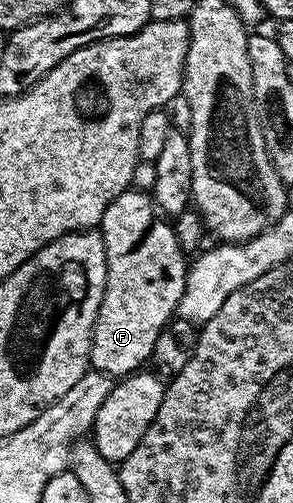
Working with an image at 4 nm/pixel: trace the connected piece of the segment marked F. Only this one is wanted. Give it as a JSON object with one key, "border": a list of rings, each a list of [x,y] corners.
{"border":[[[127,189],[104,209],[100,224],[106,250],[106,288],[90,342],[90,367],[111,377],[133,375],[151,358],[156,337],[167,330],[166,323],[175,318],[178,302],[184,293],[188,259],[176,241],[173,226],[160,214],[153,198],[145,191]]]}

